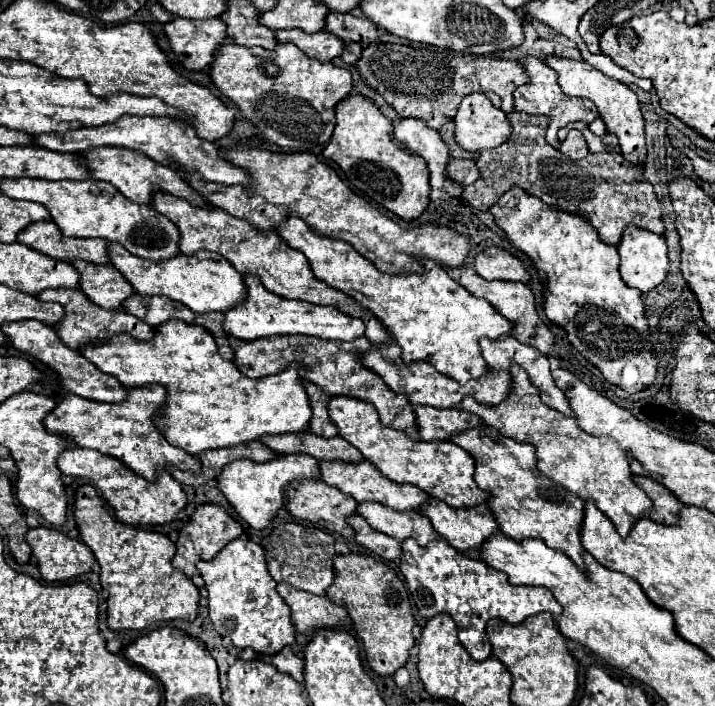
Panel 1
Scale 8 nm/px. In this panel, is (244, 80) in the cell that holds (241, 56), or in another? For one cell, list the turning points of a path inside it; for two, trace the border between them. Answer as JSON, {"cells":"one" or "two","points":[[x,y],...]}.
{"cells":"one","points":[[237,68]]}

